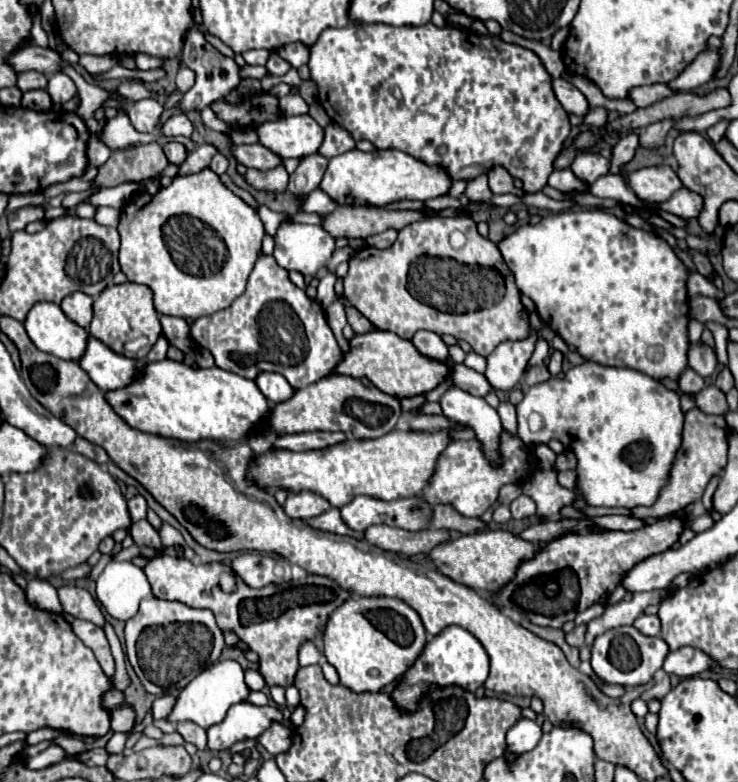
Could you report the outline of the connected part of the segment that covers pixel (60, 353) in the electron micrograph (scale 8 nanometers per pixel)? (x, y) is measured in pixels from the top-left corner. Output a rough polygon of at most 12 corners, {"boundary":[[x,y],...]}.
{"boundary":[[36,303],[24,327],[50,355],[78,361],[88,331],[54,303]]}

